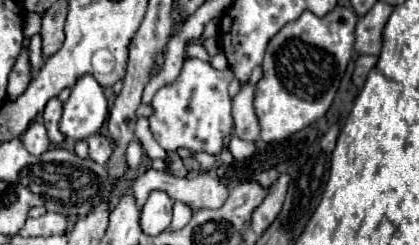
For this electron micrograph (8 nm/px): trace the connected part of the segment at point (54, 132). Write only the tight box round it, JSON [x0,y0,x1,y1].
[44,98,66,146]

